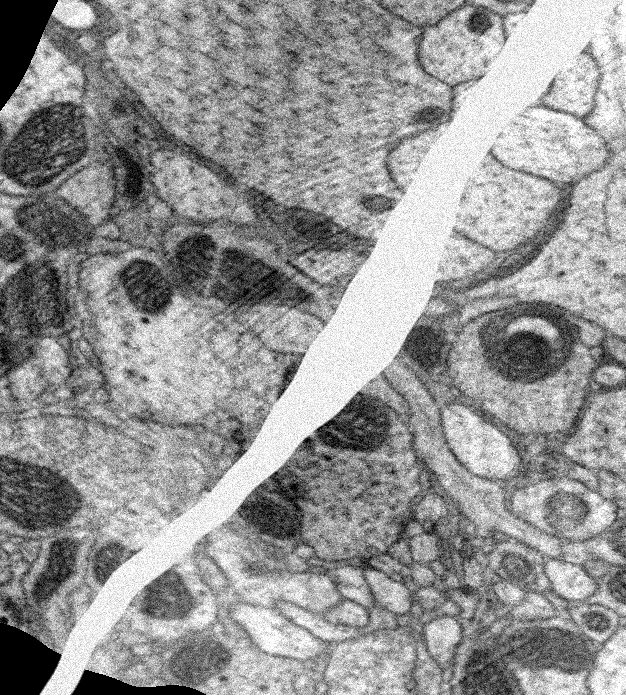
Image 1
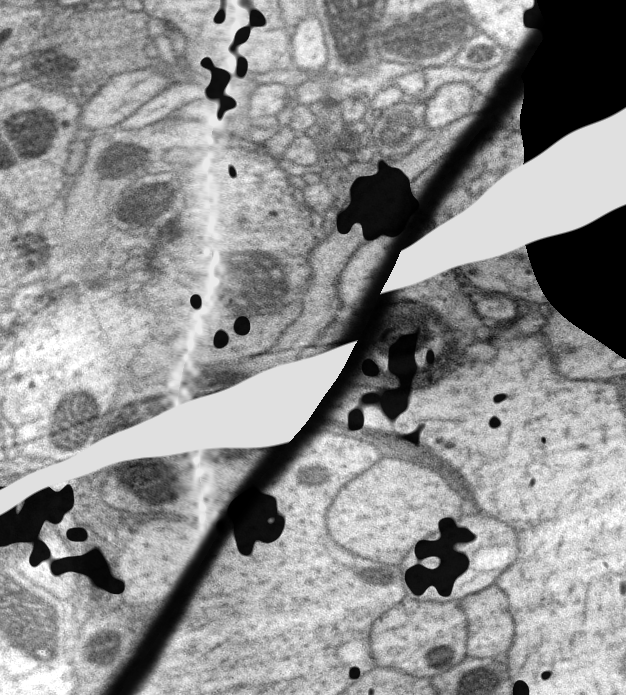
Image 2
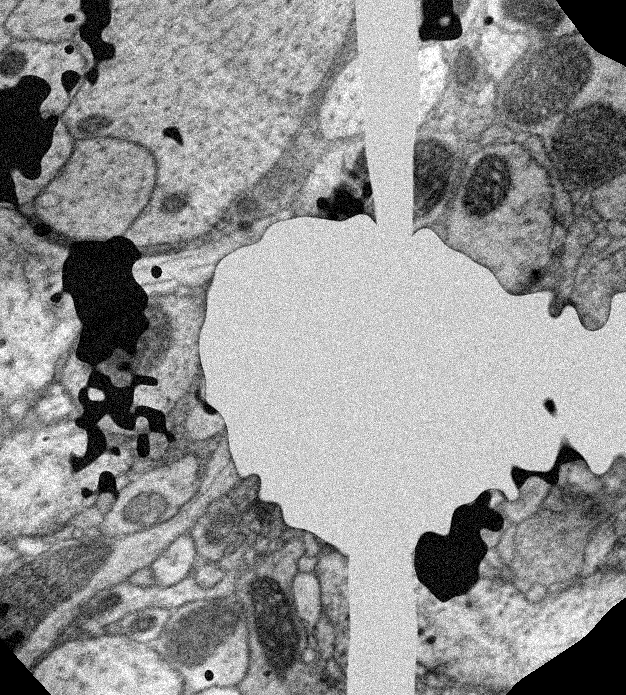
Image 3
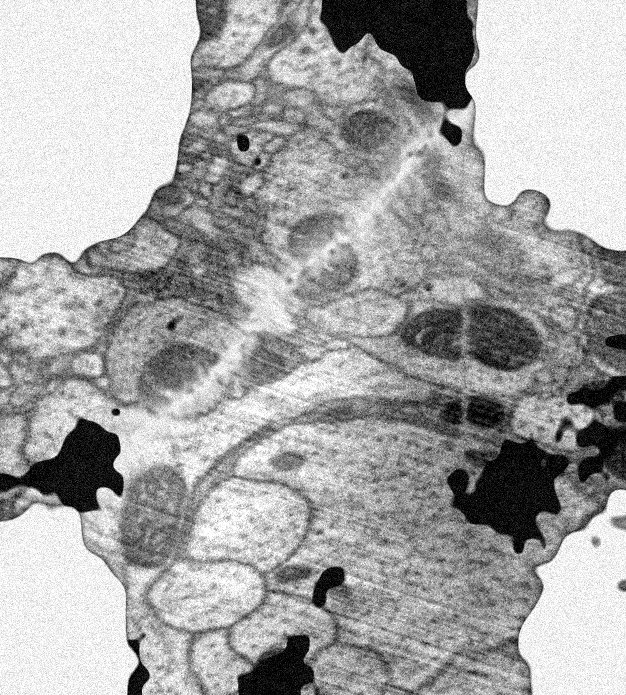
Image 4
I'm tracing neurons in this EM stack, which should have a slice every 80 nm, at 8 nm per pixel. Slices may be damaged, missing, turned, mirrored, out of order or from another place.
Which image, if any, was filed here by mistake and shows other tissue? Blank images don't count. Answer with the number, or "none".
none

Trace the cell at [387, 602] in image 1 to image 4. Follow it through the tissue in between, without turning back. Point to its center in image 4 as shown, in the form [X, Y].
[230, 94]

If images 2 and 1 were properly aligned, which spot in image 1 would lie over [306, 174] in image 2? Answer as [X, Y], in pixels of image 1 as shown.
[425, 527]

